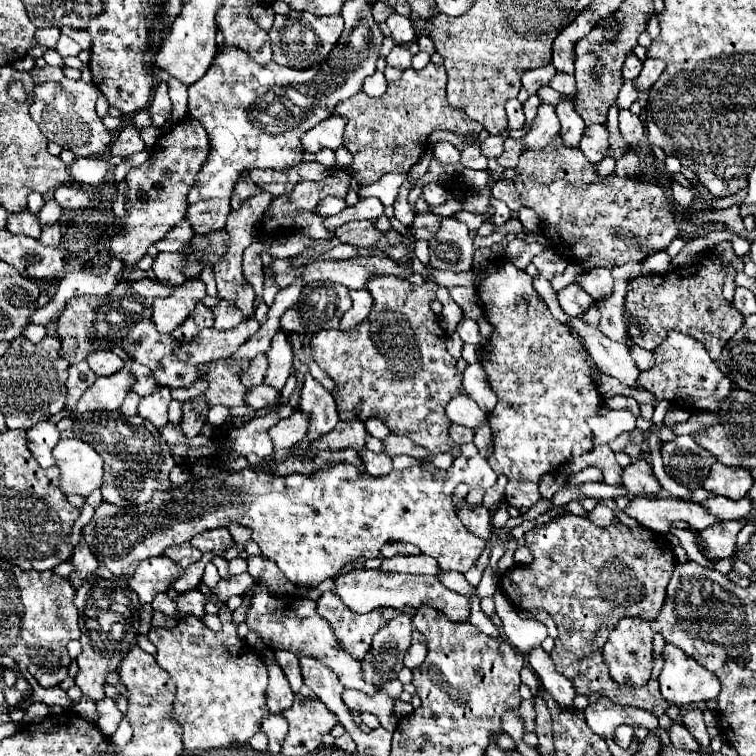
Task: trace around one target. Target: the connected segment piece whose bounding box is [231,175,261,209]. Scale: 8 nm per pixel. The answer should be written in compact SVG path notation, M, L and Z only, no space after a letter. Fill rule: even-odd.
M241 175L237 179L237 185L233 189L233 195L231 195L231 209L237 209L241 207L247 199L251 199L253 195L257 195L261 189L247 177L247 175Z

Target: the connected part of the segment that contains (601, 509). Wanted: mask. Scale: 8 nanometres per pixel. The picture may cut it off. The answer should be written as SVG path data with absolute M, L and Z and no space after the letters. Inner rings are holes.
M597 505L593 511L587 513L587 519L591 519L597 525L611 525L611 523L619 523L617 515L613 509L609 509L607 505Z

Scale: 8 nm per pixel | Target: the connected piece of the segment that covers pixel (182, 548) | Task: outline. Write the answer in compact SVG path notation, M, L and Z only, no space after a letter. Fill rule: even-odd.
M187 541L187 543L179 543L179 545L173 545L173 547L165 549L163 555L169 555L169 559L173 559L173 563L177 563L179 567L187 567L187 565L199 561L203 553L197 551L197 549Z

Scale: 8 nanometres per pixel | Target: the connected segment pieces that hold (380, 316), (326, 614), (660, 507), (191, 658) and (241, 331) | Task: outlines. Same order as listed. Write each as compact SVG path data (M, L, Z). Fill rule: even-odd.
M383 275L373 277L367 283L367 289L373 295L375 305L363 323L353 327L353 331L319 331L309 341L313 361L335 381L333 399L337 403L339 417L347 421L351 421L353 417L361 417L361 421L377 417L389 427L391 433L409 437L415 445L427 449L433 455L461 455L461 447L449 437L451 421L445 413L445 407L455 395L465 395L461 387L463 373L457 371L455 359L445 347L445 331L439 327L439 319L429 307L431 299L435 299L437 285L425 283L423 287L415 287L407 281Z
M325 591L325 593L321 595L321 599L317 601L317 613L319 613L323 619L327 619L329 627L333 629L333 633L335 633L337 641L341 643L341 647L343 647L353 659L361 661L361 659L367 655L369 647L371 647L371 637L373 637L385 623L389 623L389 619L393 619L393 617L397 617L397 615L411 615L411 617L413 617L413 615L417 613L417 609L411 609L411 607L401 607L401 609L377 607L377 609L365 613L365 615L359 615L359 613L353 613L347 605L343 605L343 601L341 601L333 591Z
M637 495L625 507L629 517L635 517L643 527L649 527L657 533L669 533L673 521L685 521L693 525L697 531L703 531L709 525L721 523L717 517L709 515L701 505L687 503L671 497L653 497L653 495Z
M221 607L221 623L223 631L215 633L207 629L197 617L187 615L179 619L175 629L169 631L151 631L149 639L157 647L157 665L165 669L177 685L175 699L175 719L183 725L183 745L185 749L213 749L213 747L230 747L233 743L247 743L257 731L259 721L269 715L265 703L267 689L267 669L249 645L237 637L237 625L231 621L231 611Z
M253 317L245 319L241 325L229 331L217 331L211 327L197 333L197 337L191 341L183 343L177 355L181 355L181 359L189 359L193 365L225 359L225 355L233 355L233 351L237 351L237 347L241 347L257 329L259 323Z

